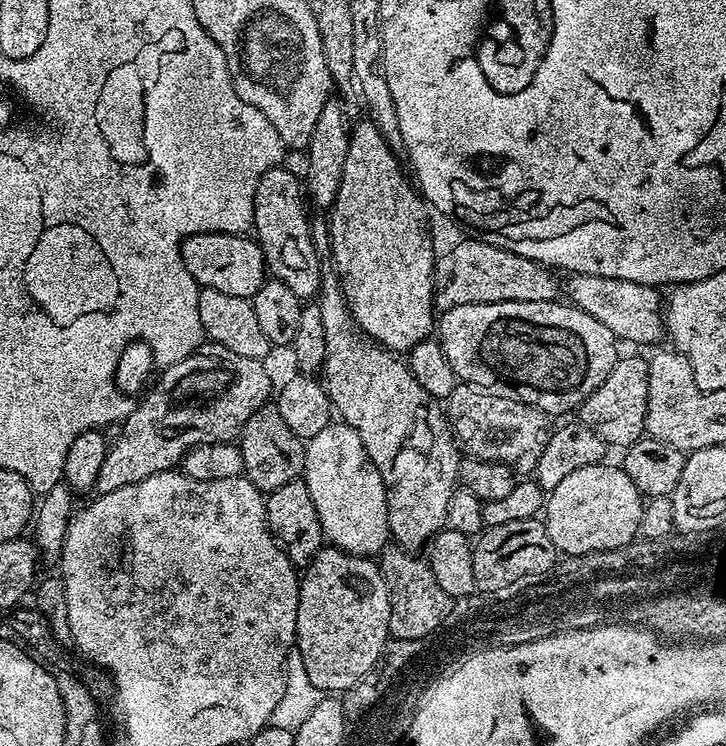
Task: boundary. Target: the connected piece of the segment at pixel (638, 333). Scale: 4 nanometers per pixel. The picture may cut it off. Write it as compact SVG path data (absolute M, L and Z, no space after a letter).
M581 272L569 275L566 280L566 296L572 307L581 308L590 318L598 318L606 330L616 335L617 341L629 340L632 344L656 344L666 336L664 317L662 315L661 289L651 284L639 284L638 282L626 282L622 278L602 278L594 274L582 274Z

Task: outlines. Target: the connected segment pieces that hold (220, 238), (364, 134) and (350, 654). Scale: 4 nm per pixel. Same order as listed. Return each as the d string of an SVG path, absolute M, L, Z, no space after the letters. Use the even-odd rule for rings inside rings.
M203 232L187 236L180 249L186 270L201 288L222 290L238 298L250 298L266 279L266 265L260 245L248 234L234 232Z
M371 122L364 124L353 123L350 128L349 149L346 150L345 169L342 170L341 184L338 186L336 200L330 207L330 227L332 230L332 255L331 261L336 262L334 271L340 278L340 289L344 292L344 297L348 303L348 308L352 311L352 317L356 320L356 327L369 341L375 342L381 348L388 349L395 354L407 354L412 351L412 347L418 342L429 339L434 332L434 297L432 295L432 275L436 269L438 252L432 249L432 236L428 233L428 220L424 217L425 201L419 191L414 187L413 181L404 177L404 172L400 169L400 164L396 161L397 153L382 138L378 126Z
M321 547L302 572L294 645L317 690L343 694L364 678L389 643L390 612L387 584L375 559Z

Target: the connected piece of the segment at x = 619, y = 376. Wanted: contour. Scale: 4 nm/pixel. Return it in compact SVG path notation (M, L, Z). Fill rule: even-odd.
M621 355L617 359L614 370L606 374L606 382L590 394L578 409L579 423L594 430L613 449L623 450L632 445L635 440L645 435L644 423L648 420L648 391L650 390L650 374L648 360L640 356Z

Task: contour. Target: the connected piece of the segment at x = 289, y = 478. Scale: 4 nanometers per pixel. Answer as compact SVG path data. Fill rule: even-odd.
M266 403L254 410L254 414L250 414L246 426L239 434L238 447L242 475L262 493L273 492L278 490L278 486L286 486L286 482L294 482L303 477L305 441L297 438L294 430L286 426L286 421L282 414L278 414L275 403Z

